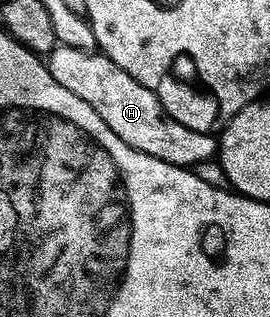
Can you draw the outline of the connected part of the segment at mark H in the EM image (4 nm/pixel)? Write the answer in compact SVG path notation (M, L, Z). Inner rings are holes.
M59 44L51 49L45 60L47 69L65 86L65 90L77 94L81 102L89 102L97 114L101 114L101 122L121 138L133 150L149 154L153 158L161 158L161 162L176 164L182 168L191 168L203 164L214 157L217 152L217 140L210 132L189 130L189 126L181 126L169 116L161 106L161 102L141 82L129 78L121 66L117 66L108 56L96 50L86 52L73 46Z

